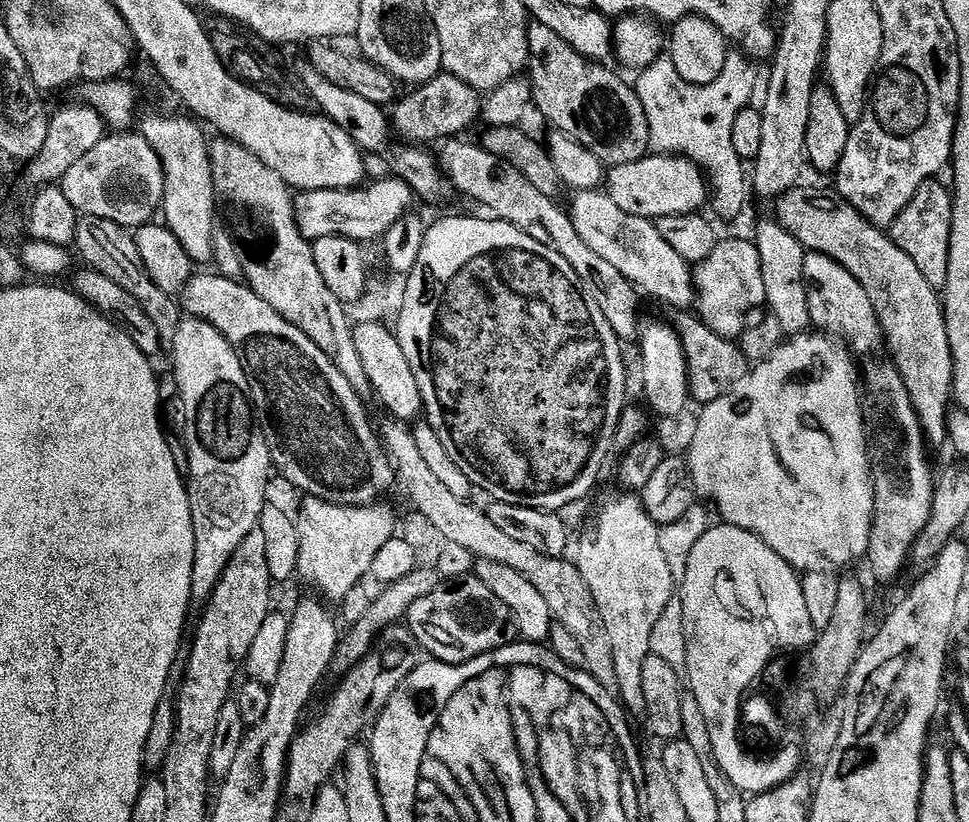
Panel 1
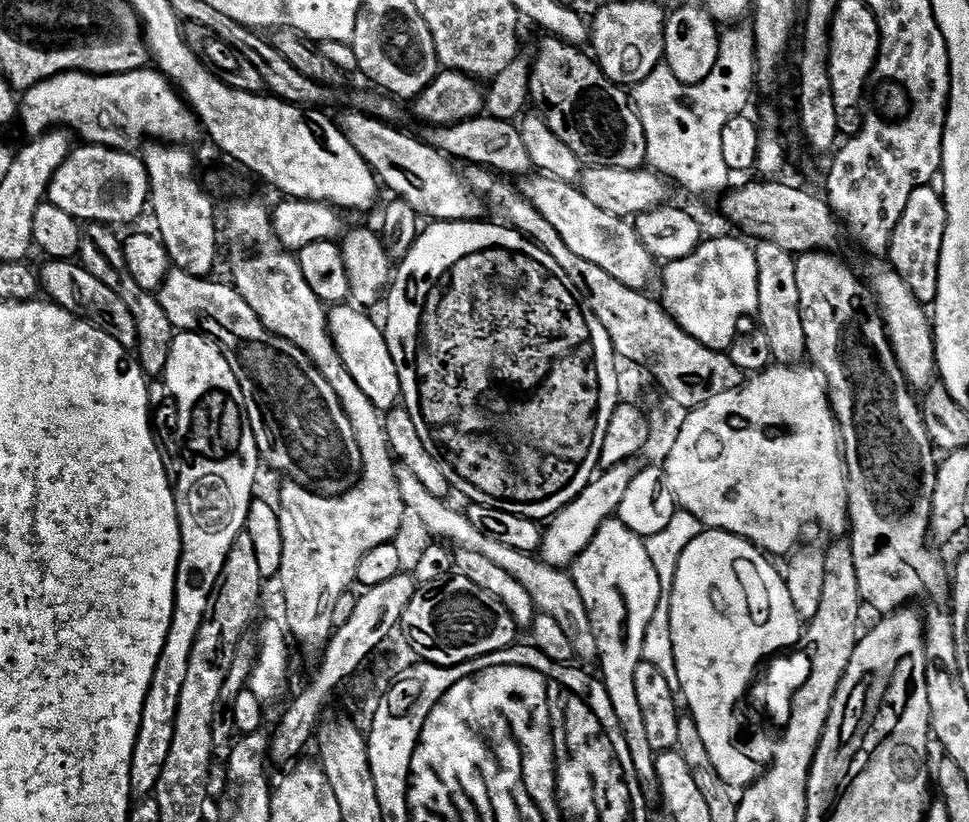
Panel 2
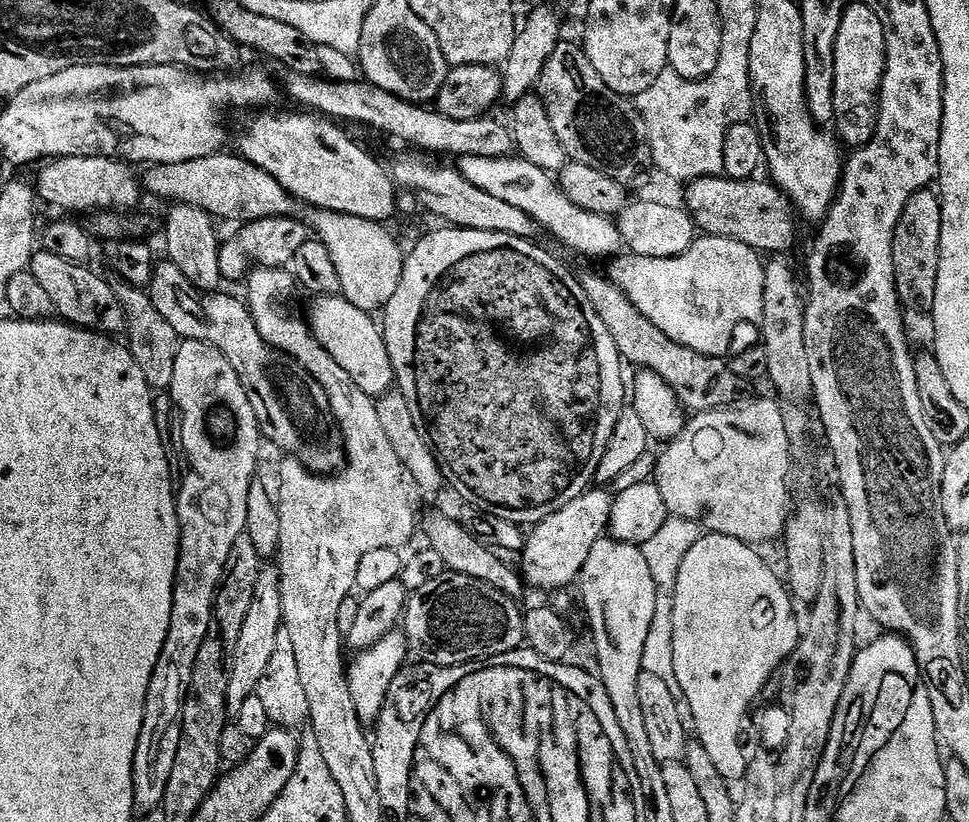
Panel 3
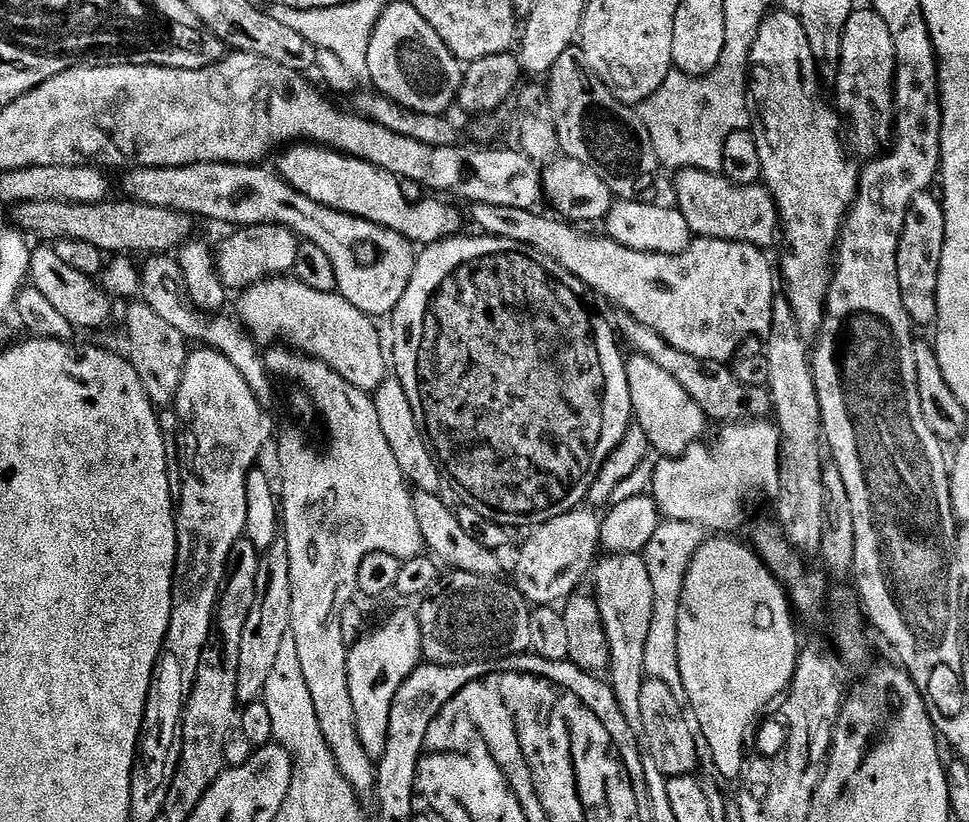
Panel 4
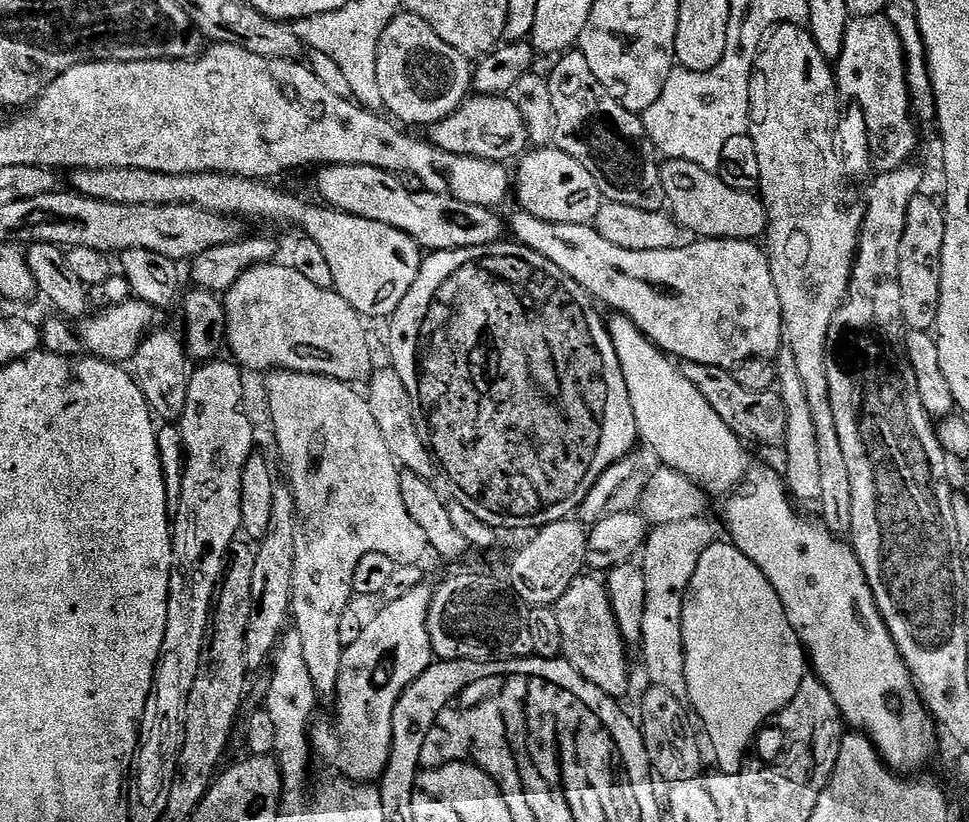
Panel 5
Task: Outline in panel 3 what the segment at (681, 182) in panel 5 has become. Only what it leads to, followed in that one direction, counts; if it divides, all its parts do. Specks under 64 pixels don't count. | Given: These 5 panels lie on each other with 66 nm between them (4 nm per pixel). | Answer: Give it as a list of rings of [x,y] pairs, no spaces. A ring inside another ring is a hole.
[[[723,174],[703,176],[687,185],[683,203],[701,233],[737,240],[761,254],[784,254],[796,240],[798,213],[785,192],[767,179],[760,179],[729,180]]]

